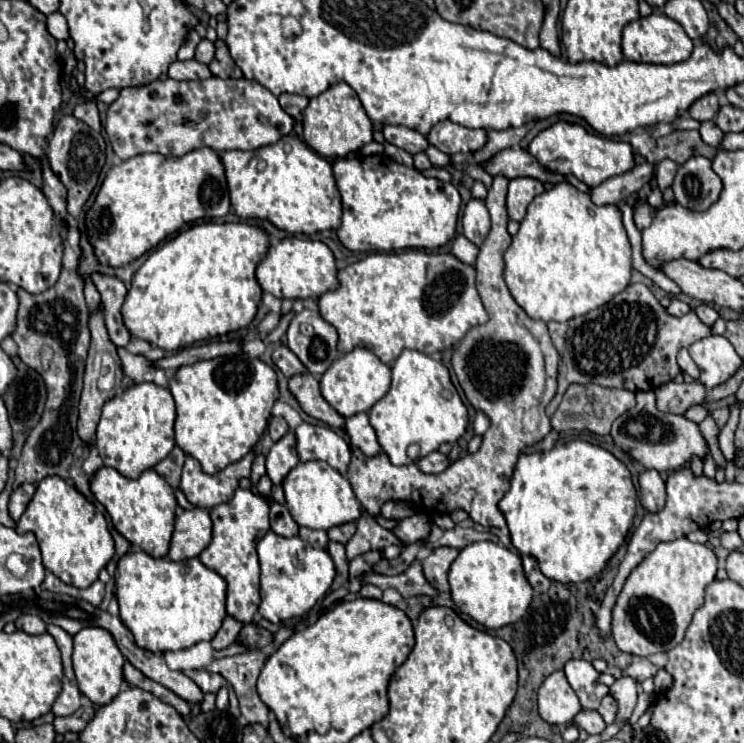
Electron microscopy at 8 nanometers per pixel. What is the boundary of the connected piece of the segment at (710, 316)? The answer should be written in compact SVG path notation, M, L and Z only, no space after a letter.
M699 304L699 306L695 308L695 314L697 314L705 324L709 324L709 326L713 326L713 324L715 324L715 320L719 318L717 310L713 310L713 308L711 308L711 306L707 306L707 304Z

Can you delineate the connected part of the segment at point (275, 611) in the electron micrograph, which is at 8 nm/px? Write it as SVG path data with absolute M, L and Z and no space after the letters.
M267 532L257 544L261 564L261 604L259 614L273 624L293 618L302 618L315 606L319 598L329 590L335 578L335 566L327 550L317 550L299 536L283 538L275 532Z

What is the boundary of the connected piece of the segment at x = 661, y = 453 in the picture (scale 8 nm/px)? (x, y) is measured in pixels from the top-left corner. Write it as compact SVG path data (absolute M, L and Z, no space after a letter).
M647 390L647 392L637 392L637 406L627 410L625 414L621 414L613 426L611 426L611 436L613 436L613 442L627 454L631 454L631 458L635 462L639 462L643 468L655 468L657 472L667 472L667 470L677 470L681 468L685 462L691 460L693 454L697 454L699 458L703 458L707 454L707 442L705 438L701 436L699 432L699 426L685 420L683 416L677 416L677 414L663 414L657 410L655 406L655 398L653 398L653 392Z

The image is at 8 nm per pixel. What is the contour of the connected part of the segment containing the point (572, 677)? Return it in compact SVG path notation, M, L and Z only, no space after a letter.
M569 660L565 674L585 710L597 710L603 696L609 694L609 688L599 682L599 672L587 660Z

